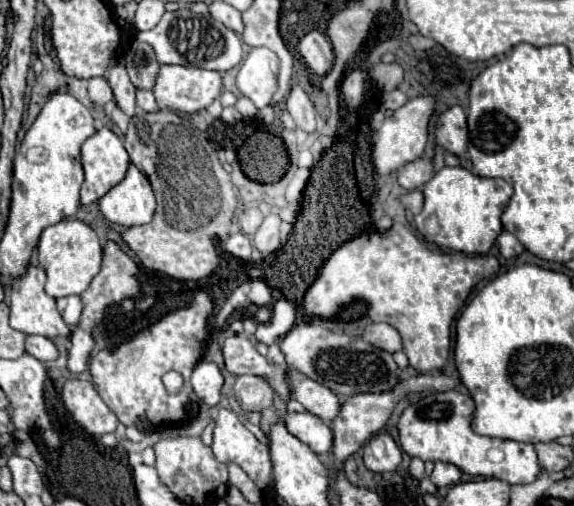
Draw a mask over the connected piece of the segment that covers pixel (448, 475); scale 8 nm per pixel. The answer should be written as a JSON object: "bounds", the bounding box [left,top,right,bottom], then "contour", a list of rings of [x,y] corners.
{"bounds":[430,462,462,488],"contour":[[[436,462],[434,464],[434,472],[430,474],[430,480],[438,486],[438,488],[444,488],[444,486],[454,486],[458,484],[462,472],[460,468],[456,468],[454,464],[446,464],[446,462]]]}

